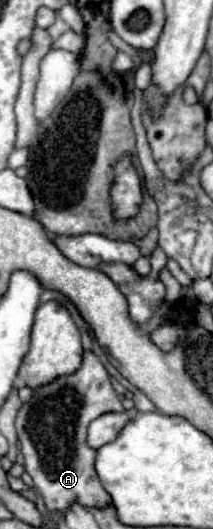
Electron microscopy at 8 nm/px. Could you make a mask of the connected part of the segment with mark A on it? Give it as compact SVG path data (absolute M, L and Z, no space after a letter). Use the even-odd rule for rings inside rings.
M93 352L83 356L83 364L75 374L35 388L31 402L21 406L17 436L25 456L25 472L33 478L35 490L43 496L47 510L63 512L73 504L85 508L111 506L111 496L97 480L93 468L97 450L87 446L87 426L101 414L121 410L121 396L115 392L107 368Z

